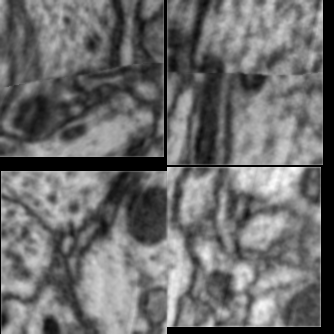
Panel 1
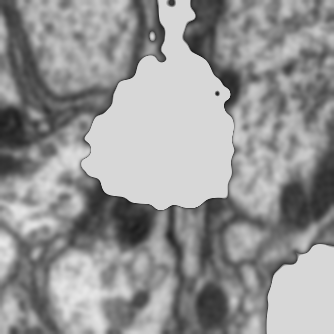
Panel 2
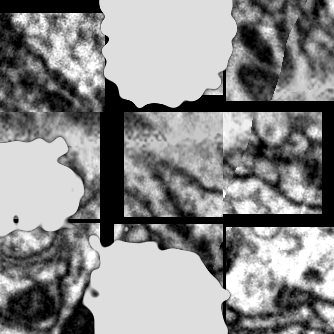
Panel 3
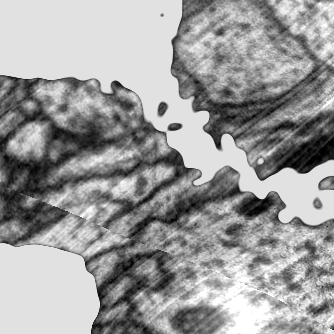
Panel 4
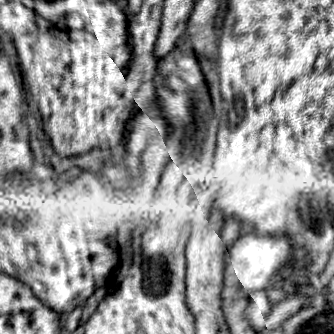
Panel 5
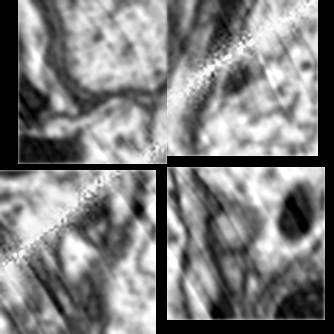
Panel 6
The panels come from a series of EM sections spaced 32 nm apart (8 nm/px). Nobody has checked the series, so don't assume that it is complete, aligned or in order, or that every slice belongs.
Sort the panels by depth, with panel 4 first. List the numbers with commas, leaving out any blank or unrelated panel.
4, 6, 3, 2, 5, 1

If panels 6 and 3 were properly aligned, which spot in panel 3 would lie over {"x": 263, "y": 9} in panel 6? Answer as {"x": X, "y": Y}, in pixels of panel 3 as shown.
{"x": 49, "y": 50}

